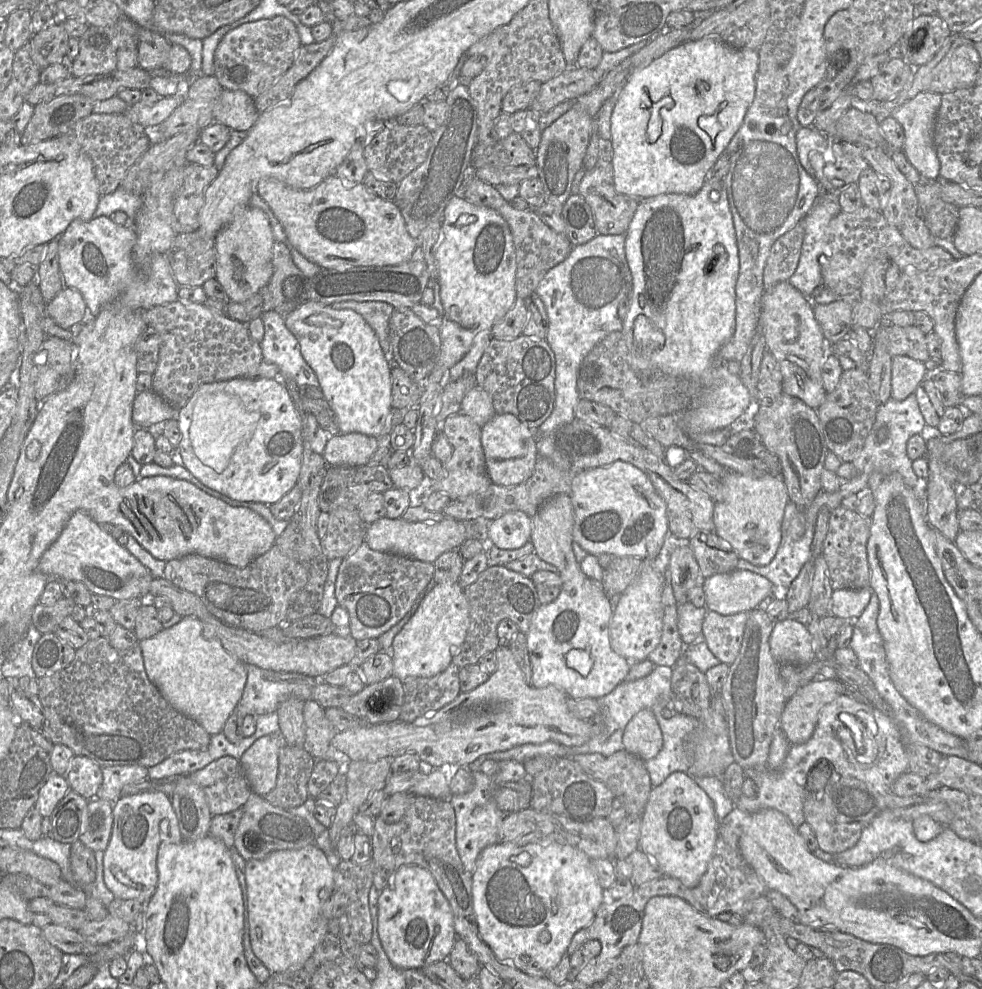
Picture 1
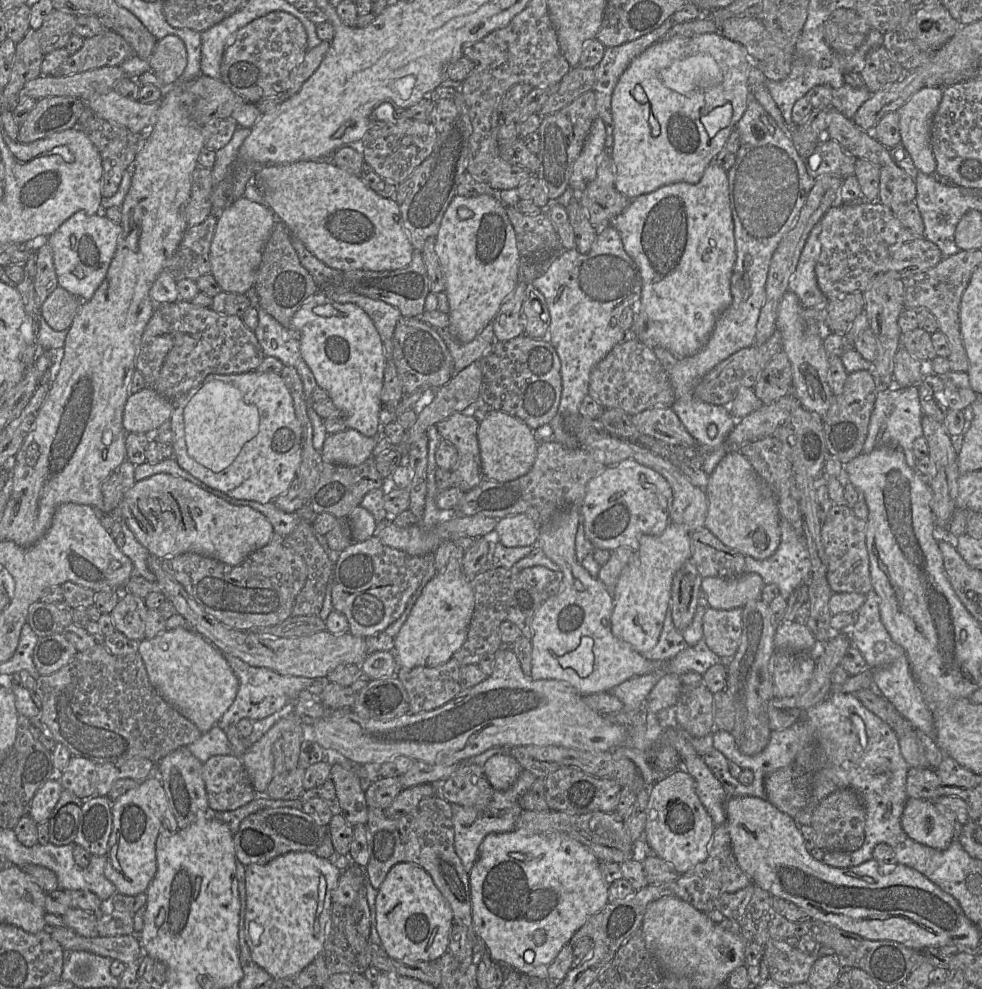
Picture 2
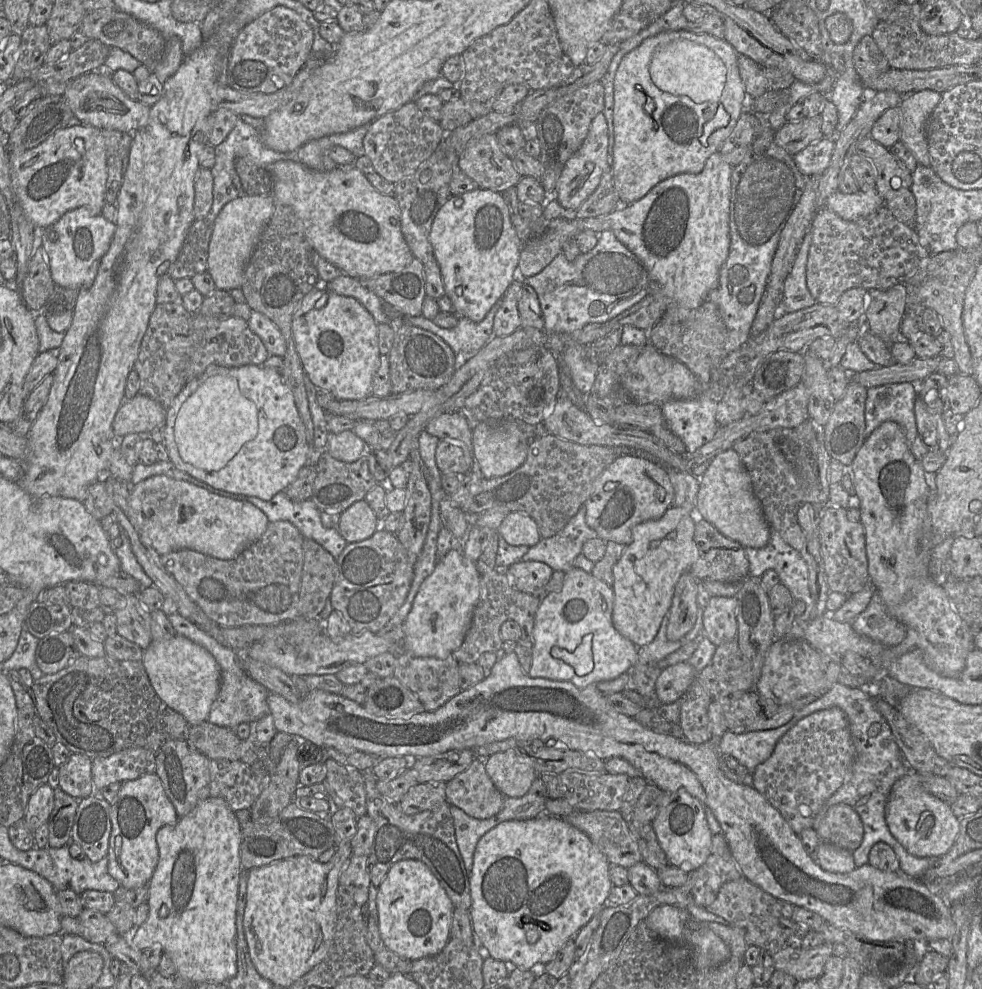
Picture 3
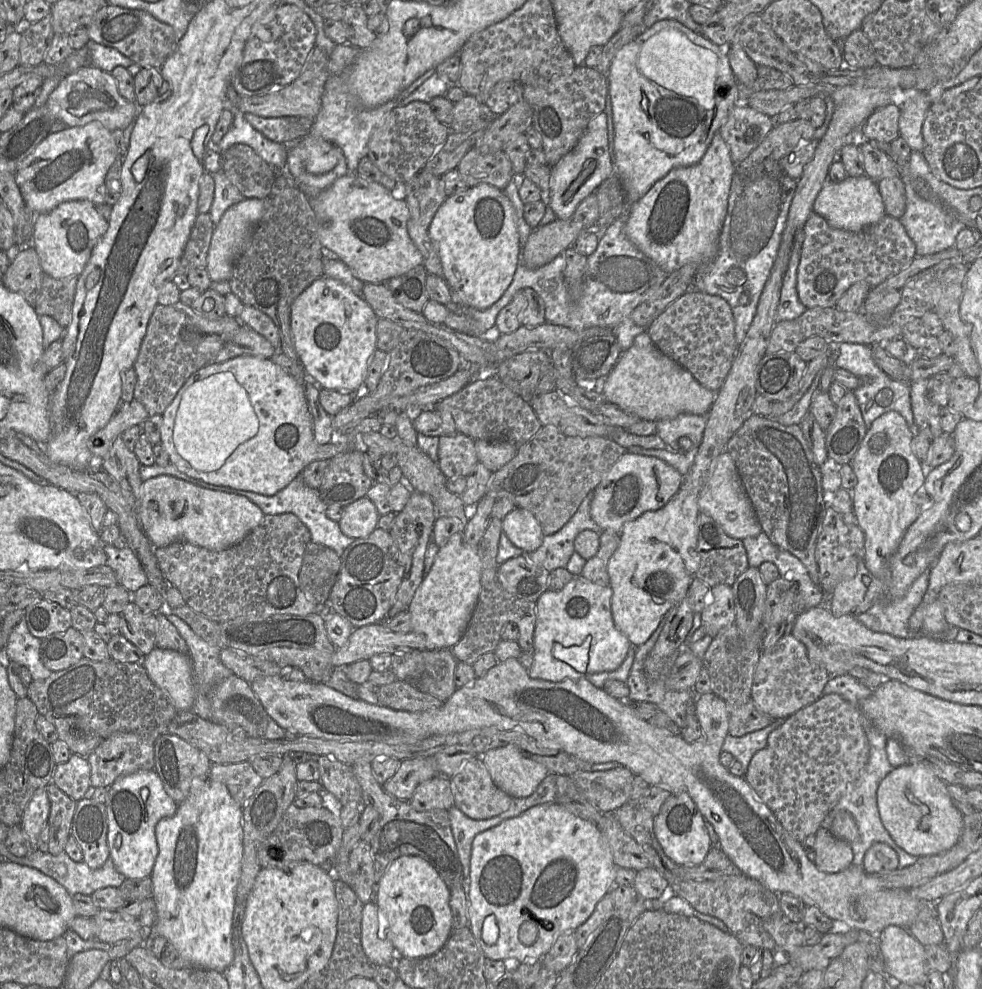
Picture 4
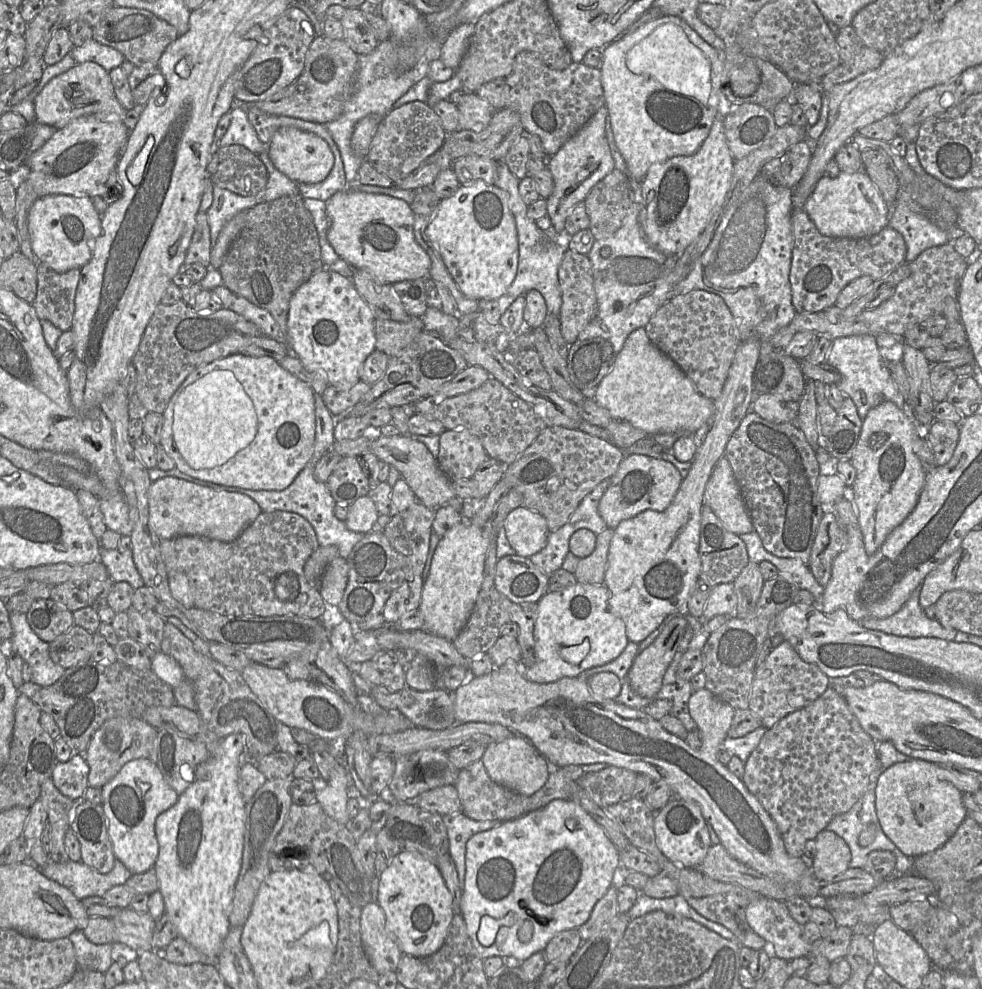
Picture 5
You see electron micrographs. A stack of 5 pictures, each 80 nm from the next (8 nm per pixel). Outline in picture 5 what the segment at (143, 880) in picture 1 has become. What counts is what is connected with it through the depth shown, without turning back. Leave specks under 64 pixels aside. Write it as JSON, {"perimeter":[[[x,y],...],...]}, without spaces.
{"perimeter":[[[136,759],[126,763],[101,788],[101,792],[101,805],[107,818],[108,835],[116,859],[122,862],[132,875],[153,868],[159,854],[156,819],[176,804],[179,795],[167,784],[157,764],[148,759]]]}

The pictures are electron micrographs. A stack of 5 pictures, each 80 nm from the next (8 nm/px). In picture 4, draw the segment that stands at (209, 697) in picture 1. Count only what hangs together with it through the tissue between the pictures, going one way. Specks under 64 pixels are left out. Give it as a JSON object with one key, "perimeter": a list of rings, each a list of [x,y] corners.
{"perimeter":[[[155,647],[145,656],[150,680],[171,699],[178,711],[189,710],[195,700],[192,663],[187,654]]]}

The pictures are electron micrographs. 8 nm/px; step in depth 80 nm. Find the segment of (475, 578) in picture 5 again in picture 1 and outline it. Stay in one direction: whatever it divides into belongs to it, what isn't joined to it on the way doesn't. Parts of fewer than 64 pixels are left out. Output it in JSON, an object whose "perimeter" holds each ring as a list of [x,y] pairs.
{"perimeter":[[[458,582],[437,584],[393,640],[393,676],[402,682],[410,676],[429,678],[443,672],[464,643],[469,624],[465,589]]]}

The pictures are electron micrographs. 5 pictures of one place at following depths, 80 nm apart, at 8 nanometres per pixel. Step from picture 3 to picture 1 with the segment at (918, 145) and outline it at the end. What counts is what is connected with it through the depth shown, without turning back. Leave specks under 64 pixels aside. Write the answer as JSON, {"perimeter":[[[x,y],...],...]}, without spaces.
{"perimeter":[[[934,92],[918,93],[911,100],[892,111],[891,115],[904,130],[905,141],[903,152],[908,161],[916,168],[922,180],[937,180],[940,172],[940,161],[934,144],[934,124],[942,101],[941,94]]]}

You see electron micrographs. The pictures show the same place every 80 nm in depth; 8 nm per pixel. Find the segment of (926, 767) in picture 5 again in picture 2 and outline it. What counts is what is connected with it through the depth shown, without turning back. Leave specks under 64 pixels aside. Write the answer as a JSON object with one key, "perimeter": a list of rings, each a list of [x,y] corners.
{"perimeter":[[[907,799],[901,826],[910,839],[937,850],[948,848],[957,837],[957,825],[948,821],[930,800],[925,799]]]}

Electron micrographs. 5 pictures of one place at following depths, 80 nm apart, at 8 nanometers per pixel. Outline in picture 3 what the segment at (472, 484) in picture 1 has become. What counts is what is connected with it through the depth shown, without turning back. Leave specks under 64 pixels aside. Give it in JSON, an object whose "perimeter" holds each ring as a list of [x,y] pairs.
{"perimeter":[[[458,412],[445,413],[432,419],[424,431],[440,440],[460,440],[473,452],[473,430],[467,419]]]}

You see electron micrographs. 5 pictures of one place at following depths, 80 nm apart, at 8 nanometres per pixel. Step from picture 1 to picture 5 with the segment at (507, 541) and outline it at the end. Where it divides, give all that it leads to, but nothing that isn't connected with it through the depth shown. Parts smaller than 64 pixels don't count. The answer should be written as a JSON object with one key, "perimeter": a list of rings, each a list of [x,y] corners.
{"perimeter":[[[525,506],[510,511],[503,528],[515,554],[528,558],[546,546],[550,534],[546,519]]]}

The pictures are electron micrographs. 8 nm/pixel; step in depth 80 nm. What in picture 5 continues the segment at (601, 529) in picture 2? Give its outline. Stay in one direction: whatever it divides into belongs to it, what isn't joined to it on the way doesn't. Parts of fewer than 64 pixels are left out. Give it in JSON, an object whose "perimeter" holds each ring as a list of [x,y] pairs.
{"perimeter":[[[626,454],[616,473],[609,480],[609,486],[599,502],[598,512],[607,527],[614,530],[623,520],[645,510],[666,510],[682,481],[679,470],[667,461],[645,455]]]}

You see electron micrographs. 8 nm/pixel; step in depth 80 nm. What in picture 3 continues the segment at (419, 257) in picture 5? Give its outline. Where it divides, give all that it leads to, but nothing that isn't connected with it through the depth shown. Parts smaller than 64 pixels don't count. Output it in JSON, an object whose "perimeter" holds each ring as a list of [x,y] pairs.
{"perimeter":[[[282,160],[266,167],[273,182],[274,204],[290,206],[303,225],[311,247],[356,279],[367,279],[407,267],[414,256],[401,230],[402,212],[394,196],[381,194],[355,166],[319,171]]]}

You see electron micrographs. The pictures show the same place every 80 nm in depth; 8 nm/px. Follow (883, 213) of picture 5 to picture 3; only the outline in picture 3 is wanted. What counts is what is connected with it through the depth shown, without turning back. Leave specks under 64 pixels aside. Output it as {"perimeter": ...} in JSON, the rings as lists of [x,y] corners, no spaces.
{"perimeter":[[[876,188],[858,190],[852,194],[844,194],[838,190],[827,198],[824,208],[844,220],[853,221],[873,214],[884,205],[884,202]]]}

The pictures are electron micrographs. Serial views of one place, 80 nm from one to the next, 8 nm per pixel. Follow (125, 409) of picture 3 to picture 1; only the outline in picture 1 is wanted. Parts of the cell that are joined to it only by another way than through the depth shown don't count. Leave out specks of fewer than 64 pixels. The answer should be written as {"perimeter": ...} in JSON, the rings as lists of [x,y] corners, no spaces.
{"perimeter":[[[148,390],[136,394],[132,408],[132,420],[137,428],[148,429],[160,422],[170,419],[178,420],[178,412],[179,410],[173,408],[153,390]]]}

